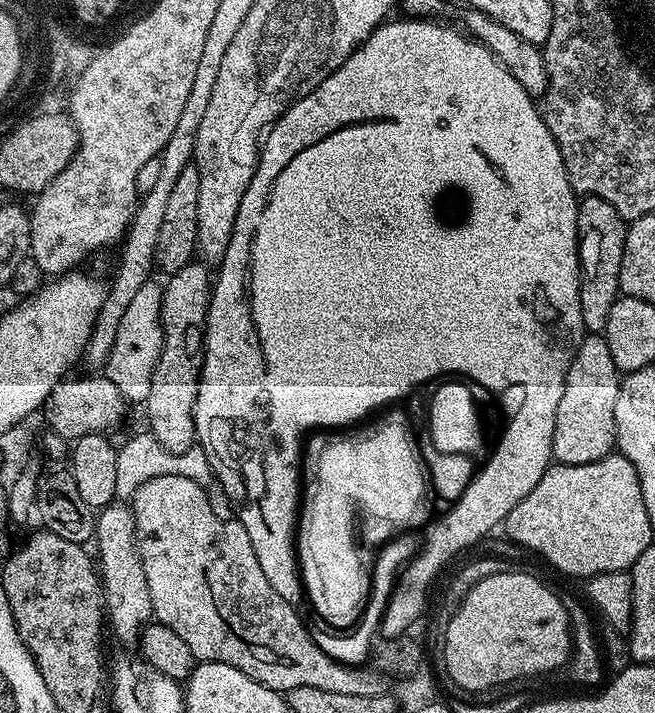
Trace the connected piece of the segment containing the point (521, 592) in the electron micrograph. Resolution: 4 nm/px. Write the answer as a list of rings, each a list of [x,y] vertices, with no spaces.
[[[504,570],[496,571],[493,576],[482,578],[475,584],[464,599],[459,601],[456,613],[452,616],[452,621],[448,624],[448,629],[444,632],[444,668],[446,676],[458,684],[458,686],[466,689],[468,693],[480,690],[486,690],[487,687],[498,686],[499,684],[511,685],[515,676],[540,676],[543,672],[552,672],[555,668],[562,669],[569,663],[569,656],[572,655],[573,637],[572,628],[567,610],[559,595],[551,592],[542,581],[536,576],[531,576],[528,572],[504,572]]]

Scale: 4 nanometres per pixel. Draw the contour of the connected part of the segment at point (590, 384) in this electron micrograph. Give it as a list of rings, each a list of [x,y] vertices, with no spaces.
[[[588,334],[578,346],[566,374],[566,386],[554,418],[552,454],[558,464],[593,464],[613,455],[616,448],[614,402],[622,374],[614,366],[614,357],[603,335]]]

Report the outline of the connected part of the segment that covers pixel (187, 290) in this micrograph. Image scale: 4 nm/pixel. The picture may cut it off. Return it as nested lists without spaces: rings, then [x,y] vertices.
[[[193,262],[182,266],[182,270],[171,273],[167,277],[168,285],[163,285],[160,297],[160,325],[164,331],[164,345],[154,366],[154,374],[150,378],[150,394],[146,401],[148,407],[146,428],[166,450],[173,453],[185,452],[197,443],[196,423],[192,411],[198,398],[198,386],[204,365],[204,337],[208,335],[208,303],[212,300],[214,283],[210,272],[208,276],[207,267],[209,268],[207,263]]]

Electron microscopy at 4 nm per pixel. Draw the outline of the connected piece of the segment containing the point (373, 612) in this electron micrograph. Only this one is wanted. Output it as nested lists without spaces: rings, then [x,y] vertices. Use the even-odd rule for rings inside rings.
[[[401,534],[393,540],[389,540],[387,544],[379,549],[376,561],[373,564],[371,594],[368,597],[368,603],[366,603],[364,607],[364,613],[355,628],[334,633],[331,633],[331,631],[326,628],[321,628],[322,630],[315,629],[313,631],[316,645],[318,645],[328,657],[332,657],[340,663],[351,664],[353,666],[363,663],[365,661],[363,659],[367,654],[369,657],[373,642],[375,641],[374,636],[376,635],[377,637],[379,633],[380,624],[384,618],[385,606],[388,605],[388,600],[392,596],[392,591],[395,588],[399,574],[418,550],[418,542],[417,540],[415,542],[411,536],[413,535]],[[330,635],[332,635],[330,638],[331,642],[340,648],[336,648],[327,642]]]

